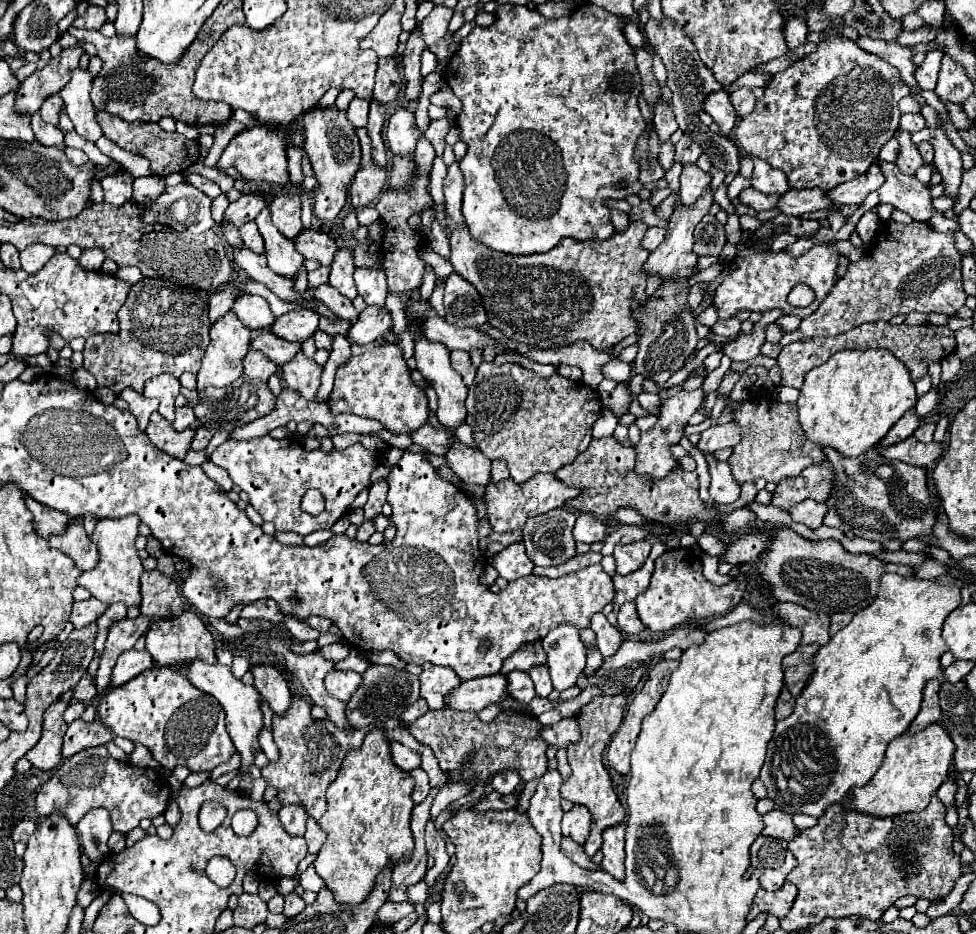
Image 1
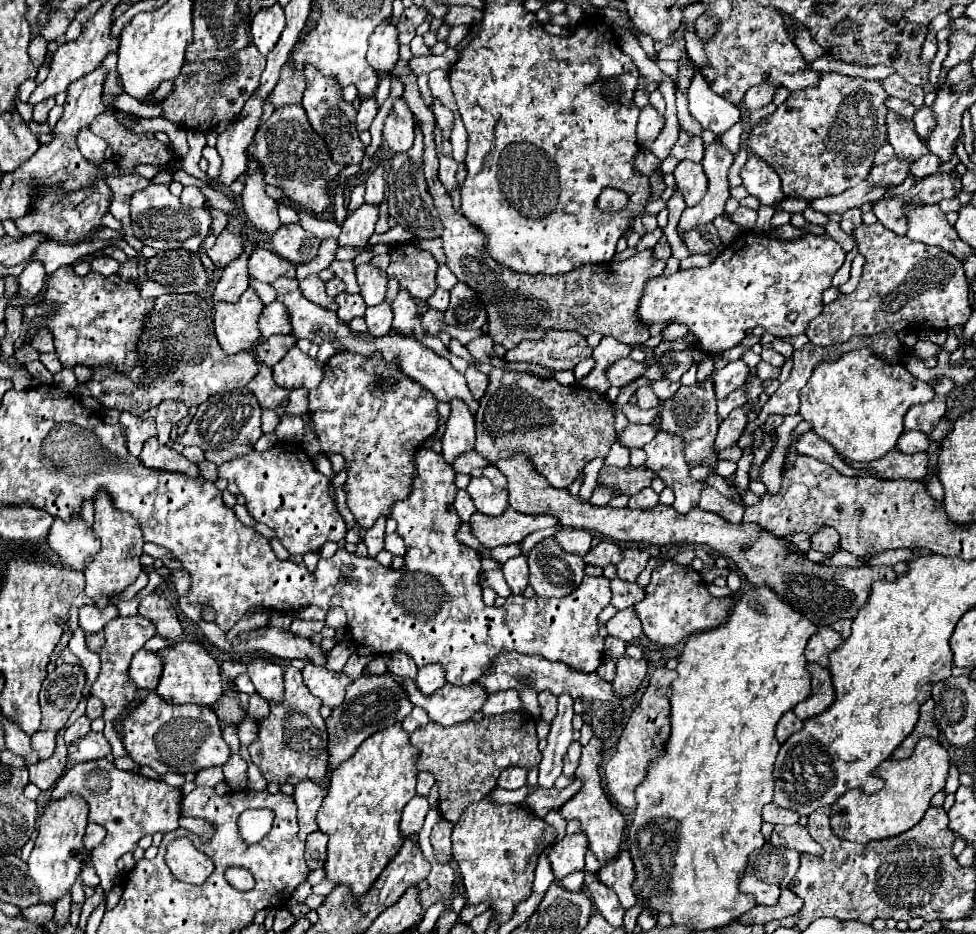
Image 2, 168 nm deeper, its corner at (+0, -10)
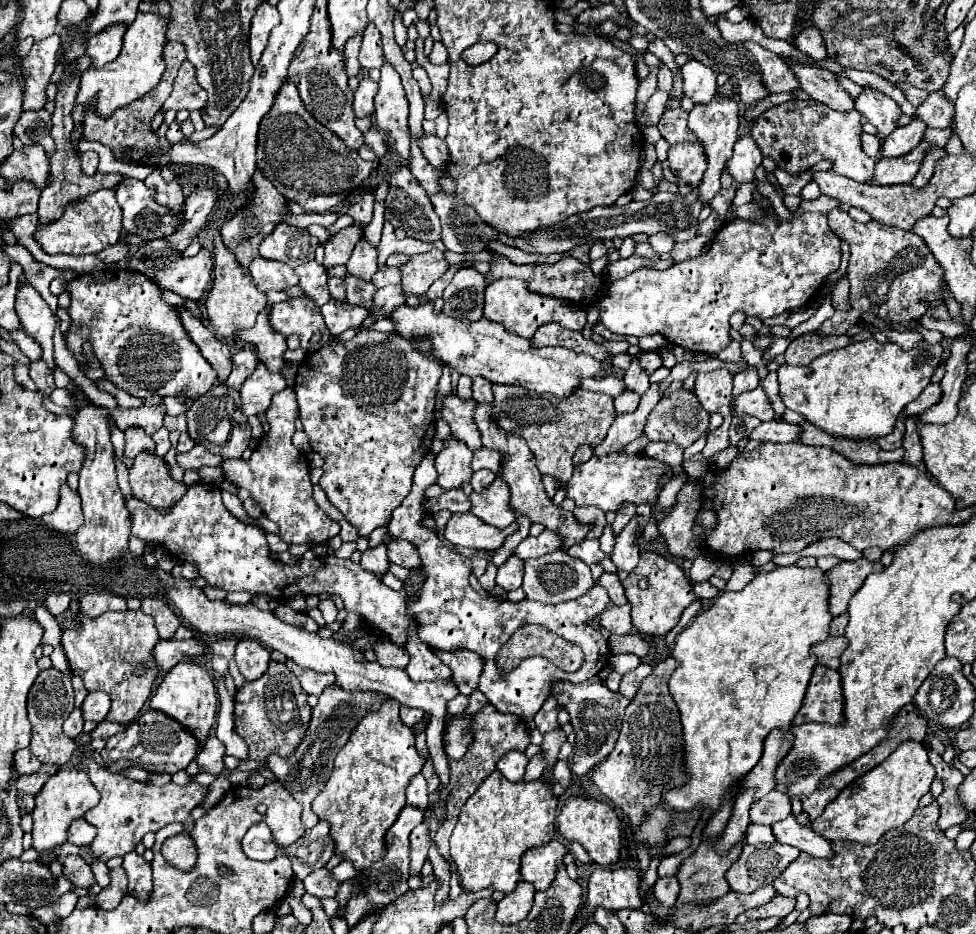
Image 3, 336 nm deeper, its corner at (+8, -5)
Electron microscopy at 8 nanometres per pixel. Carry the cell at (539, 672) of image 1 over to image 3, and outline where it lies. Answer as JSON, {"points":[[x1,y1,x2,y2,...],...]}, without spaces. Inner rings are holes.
{"points":[[550,697,550,699,544,703,544,707,534,715,534,723,536,723,536,727,538,727,540,733,548,733,548,731,554,731,554,729,560,727,560,725,558,725,558,719,556,719,558,709,560,709,558,701,556,701,554,697]]}

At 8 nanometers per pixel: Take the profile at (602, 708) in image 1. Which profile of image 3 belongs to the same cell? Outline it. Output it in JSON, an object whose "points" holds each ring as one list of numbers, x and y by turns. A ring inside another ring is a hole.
{"points":[[582,795,570,797,564,803,564,807,560,809,558,831,562,833,564,839,580,843,588,851,588,855,592,857,592,861,598,863,598,865,616,863,618,857,620,857,620,847,622,847,620,819,616,815,616,811,608,803,604,803,604,801,596,801,596,799,582,797]]}

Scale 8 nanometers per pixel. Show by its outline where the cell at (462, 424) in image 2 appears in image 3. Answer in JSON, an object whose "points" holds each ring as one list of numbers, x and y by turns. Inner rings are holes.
{"points":[[446,439,446,449,436,455,438,479,436,483,444,489,458,489,472,477,472,451,464,447,464,443,456,443,454,439]]}

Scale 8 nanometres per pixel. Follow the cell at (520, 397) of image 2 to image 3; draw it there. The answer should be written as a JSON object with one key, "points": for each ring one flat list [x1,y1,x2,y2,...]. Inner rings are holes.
{"points":[[492,387,494,421,504,431,512,431,524,437,536,457,536,467,540,473,552,475,560,483,566,483,572,477,574,451,584,443,592,447,600,445,616,417,612,397,606,393,580,391,580,395,572,395,572,399,556,399,552,395,532,395,522,387]]}

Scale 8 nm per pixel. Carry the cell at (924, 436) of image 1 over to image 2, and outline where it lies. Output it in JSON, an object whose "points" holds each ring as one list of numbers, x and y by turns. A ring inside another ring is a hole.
{"points":[[904,432,896,448,904,454,916,454,916,452,926,452,928,446,930,446,930,440,924,432]]}

